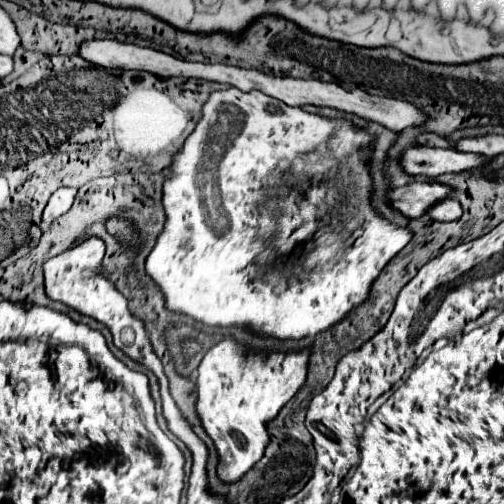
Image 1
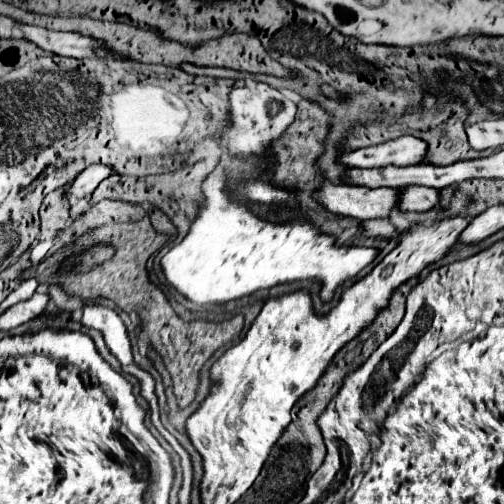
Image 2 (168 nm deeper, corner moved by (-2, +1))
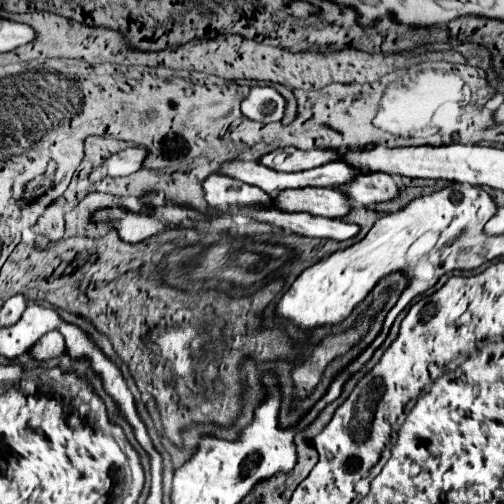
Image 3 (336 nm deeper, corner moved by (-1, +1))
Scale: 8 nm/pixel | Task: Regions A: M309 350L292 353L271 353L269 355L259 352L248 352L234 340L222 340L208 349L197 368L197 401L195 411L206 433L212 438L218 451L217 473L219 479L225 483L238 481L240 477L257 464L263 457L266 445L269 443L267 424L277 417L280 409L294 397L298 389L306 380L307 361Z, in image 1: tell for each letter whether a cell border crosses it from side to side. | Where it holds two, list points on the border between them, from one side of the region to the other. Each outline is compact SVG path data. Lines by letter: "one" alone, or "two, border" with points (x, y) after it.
A: one

